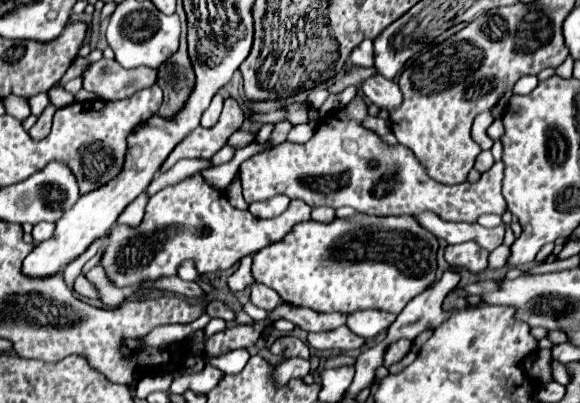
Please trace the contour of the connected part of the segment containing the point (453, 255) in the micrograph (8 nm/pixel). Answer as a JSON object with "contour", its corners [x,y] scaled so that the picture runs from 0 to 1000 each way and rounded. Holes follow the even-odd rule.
{"contour":[[[819,600],[771,608],[766,620],[769,650],[779,665],[803,665],[807,675],[831,675],[841,660],[841,625]],[[831,645],[831,650],[828,650]]]}

